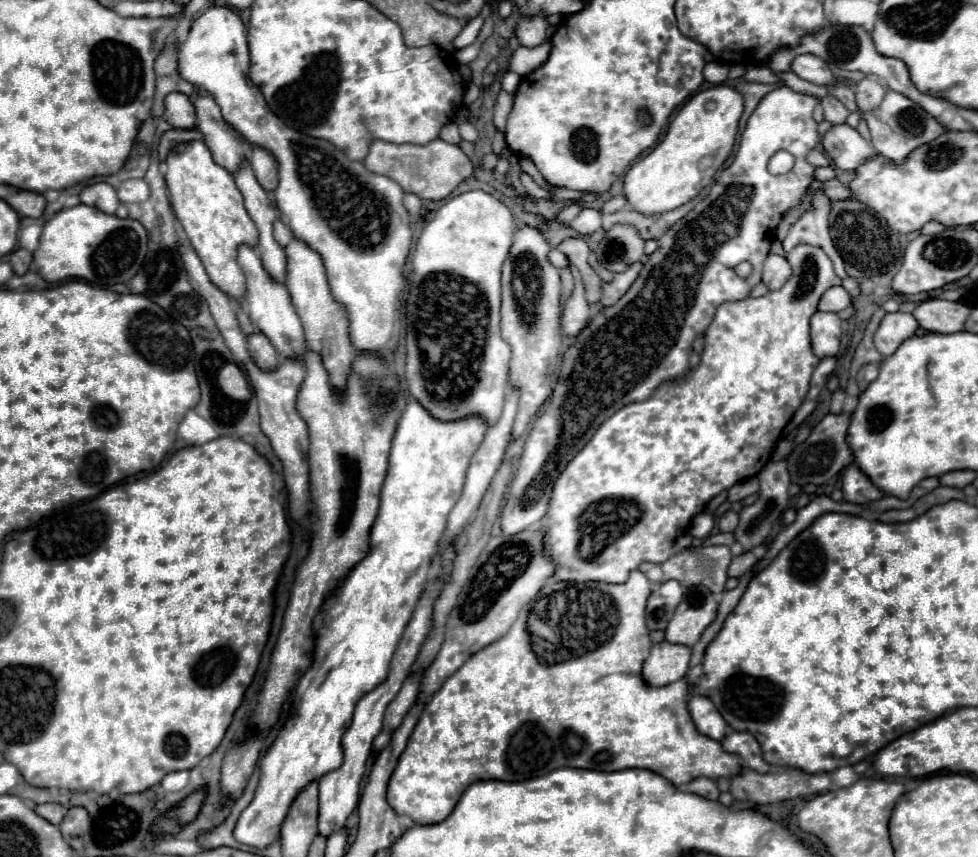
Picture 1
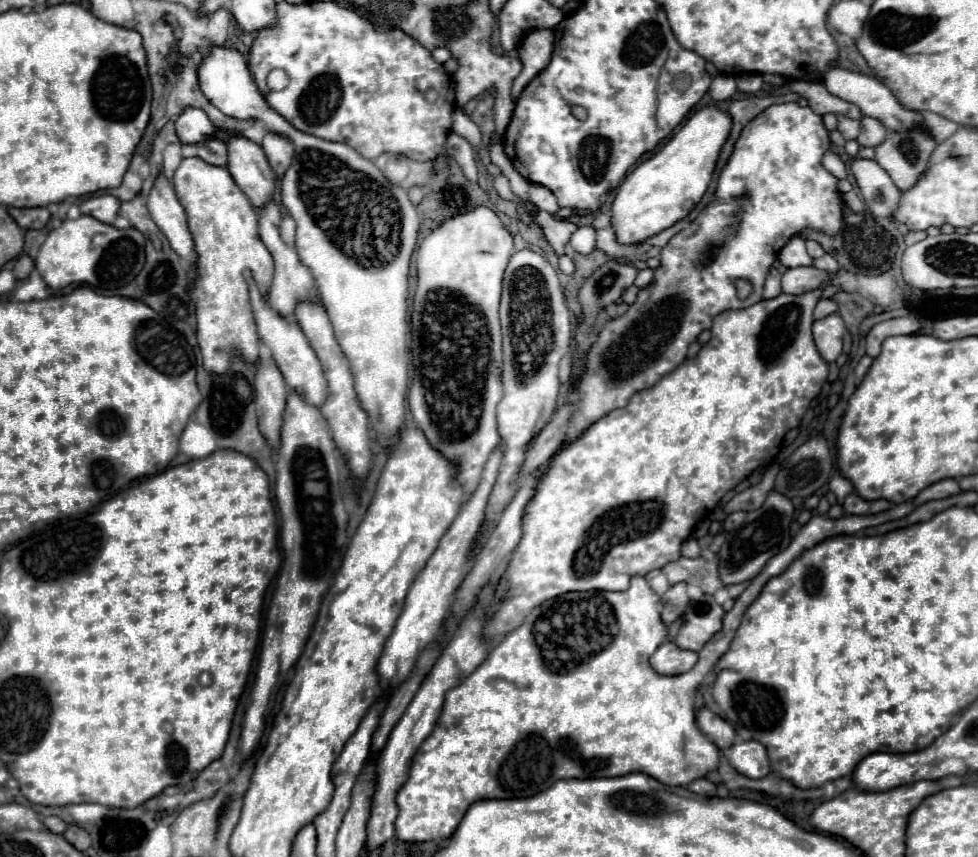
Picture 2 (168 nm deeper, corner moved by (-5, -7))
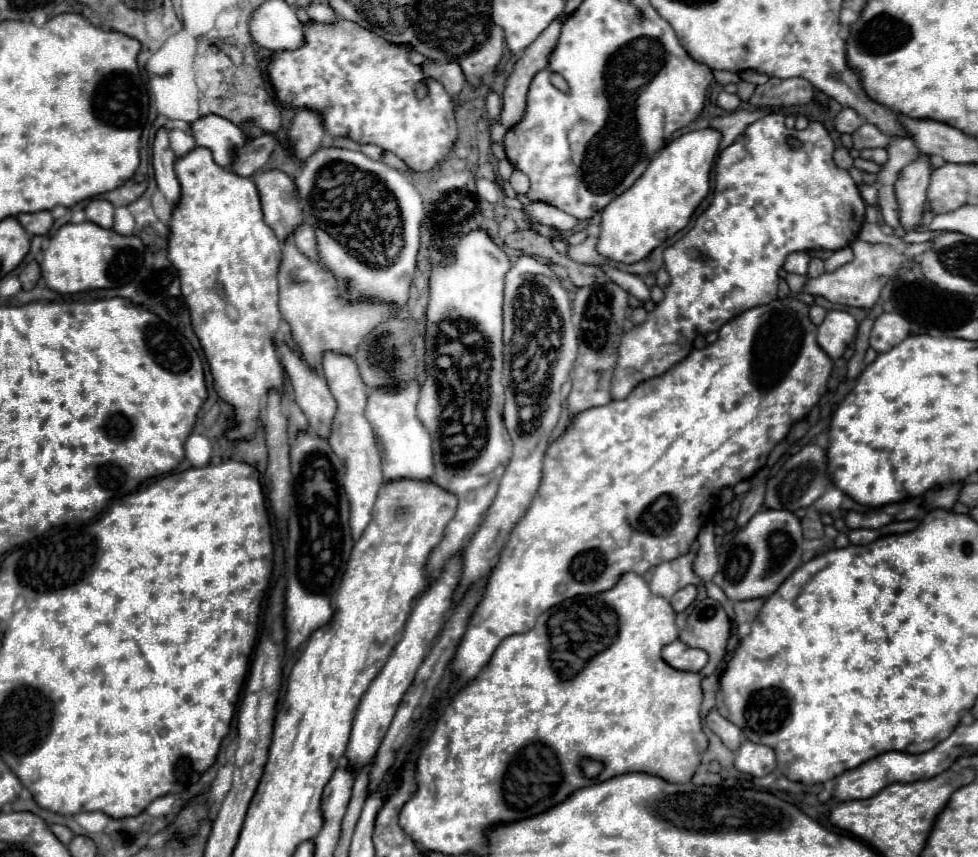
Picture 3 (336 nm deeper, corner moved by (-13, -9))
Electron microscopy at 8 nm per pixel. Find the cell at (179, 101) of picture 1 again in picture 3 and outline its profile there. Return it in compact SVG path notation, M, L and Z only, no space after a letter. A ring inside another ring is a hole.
M203 116L191 124L197 146L205 146L211 150L215 164L229 166L233 156L237 156L237 148L249 140L249 136L241 130L241 126L221 118L221 116Z

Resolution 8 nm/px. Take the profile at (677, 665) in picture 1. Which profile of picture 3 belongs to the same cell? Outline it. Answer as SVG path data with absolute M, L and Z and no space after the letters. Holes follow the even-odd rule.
M675 640L675 644L667 644L661 656L669 666L685 672L699 672L709 660L707 652L701 652L699 648L689 648L681 640Z

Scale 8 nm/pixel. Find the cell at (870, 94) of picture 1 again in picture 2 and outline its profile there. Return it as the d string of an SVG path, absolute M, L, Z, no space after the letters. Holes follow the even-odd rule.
M863 116L859 122L861 122L861 132L859 132L857 142L861 146L877 146L883 142L887 130L885 130L885 126L881 126L881 122L877 122L877 118Z

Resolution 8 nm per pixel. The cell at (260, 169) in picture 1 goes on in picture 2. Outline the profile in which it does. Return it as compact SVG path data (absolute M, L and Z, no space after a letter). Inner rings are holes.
M267 134L261 142L261 148L277 176L277 180L283 178L283 174L287 172L287 168L291 166L291 158L293 158L293 144L277 134Z

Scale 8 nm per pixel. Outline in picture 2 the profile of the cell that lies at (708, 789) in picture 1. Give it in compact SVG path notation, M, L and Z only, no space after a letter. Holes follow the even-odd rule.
M707 778L693 780L693 782L691 782L687 788L689 788L691 792L695 792L695 794L701 794L701 796L707 796L707 798L715 796L715 784L713 784L713 782L709 782Z

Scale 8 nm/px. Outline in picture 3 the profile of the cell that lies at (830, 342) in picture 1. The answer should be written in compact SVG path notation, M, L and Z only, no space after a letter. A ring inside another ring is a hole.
M831 310L827 312L825 320L819 326L817 342L819 346L833 358L841 358L847 344L855 338L857 322L855 318L845 310Z

